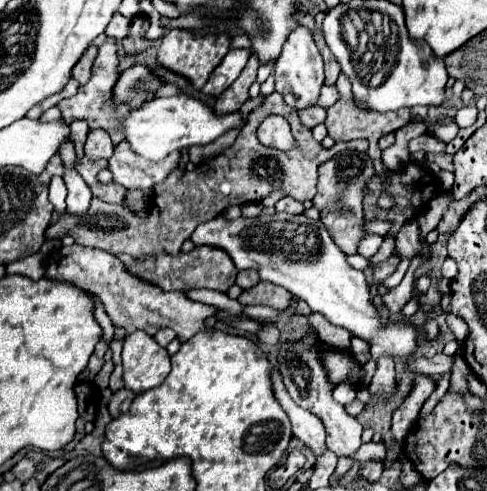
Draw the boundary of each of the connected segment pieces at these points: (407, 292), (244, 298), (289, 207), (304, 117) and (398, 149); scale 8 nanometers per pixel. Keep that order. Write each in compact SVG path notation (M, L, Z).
M419 255L415 256L411 260L406 276L404 276L404 280L402 280L396 288L392 288L388 294L382 296L384 304L390 308L392 314L400 314L402 308L406 306L406 302L410 300L410 296L412 296L412 288L414 288L414 273L421 263L422 257Z
M258 282L254 288L248 288L238 296L238 302L242 304L264 304L278 310L286 308L290 300L292 294L288 290L282 290L280 286L274 286L270 282Z
M280 198L276 202L276 212L288 212L288 214L302 214L304 212L304 204L294 200L294 198Z
M310 106L310 108L306 108L306 110L298 110L298 116L300 116L300 120L302 120L304 126L314 128L316 124L324 122L324 118L326 118L326 110L320 108L320 106Z
M402 130L396 132L396 142L390 148L382 150L382 160L384 160L384 166L392 172L398 172L408 164L408 160L410 160L408 138L406 138L406 134L402 134Z

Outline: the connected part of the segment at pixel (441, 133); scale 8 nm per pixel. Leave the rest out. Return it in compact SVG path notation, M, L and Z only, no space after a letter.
M456 124L438 126L438 128L430 130L430 134L434 134L436 138L440 138L440 140L444 140L444 142L450 142L450 140L454 140L454 138L456 138L456 134L458 134L458 126L456 126Z

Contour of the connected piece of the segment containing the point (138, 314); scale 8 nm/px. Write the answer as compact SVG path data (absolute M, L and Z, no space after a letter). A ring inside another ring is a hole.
M72 244L62 248L62 256L54 258L46 266L46 278L60 280L60 282L72 282L78 288L88 290L96 298L102 300L106 314L114 322L116 328L124 328L126 334L132 334L136 330L144 330L146 334L154 336L158 328L172 328L178 338L184 342L190 336L194 336L200 330L208 330L204 326L204 318L216 314L214 306L194 302L184 292L164 292L160 286L154 286L152 282L146 282L132 272L126 270L124 262L116 258L114 254L108 254L98 248L88 248L80 244Z

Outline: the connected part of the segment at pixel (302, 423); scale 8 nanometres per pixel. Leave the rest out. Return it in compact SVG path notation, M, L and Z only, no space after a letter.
M274 370L272 374L274 380L274 396L278 398L278 402L282 404L282 408L286 410L290 422L292 422L292 432L294 436L304 442L316 458L320 458L326 452L326 432L322 420L318 420L314 414L310 414L308 410L296 406L292 402L292 398L288 396L284 384L282 384L282 376L278 370Z

